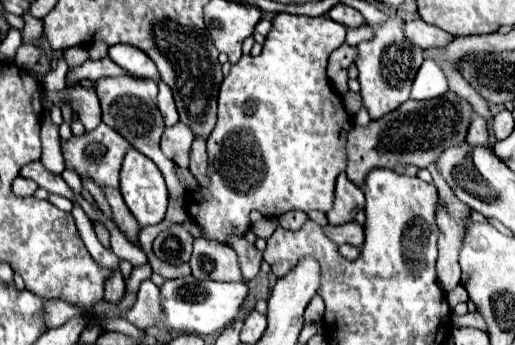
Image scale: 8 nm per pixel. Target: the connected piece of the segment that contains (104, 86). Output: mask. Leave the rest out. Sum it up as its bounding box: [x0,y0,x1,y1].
[95,75,185,201]

